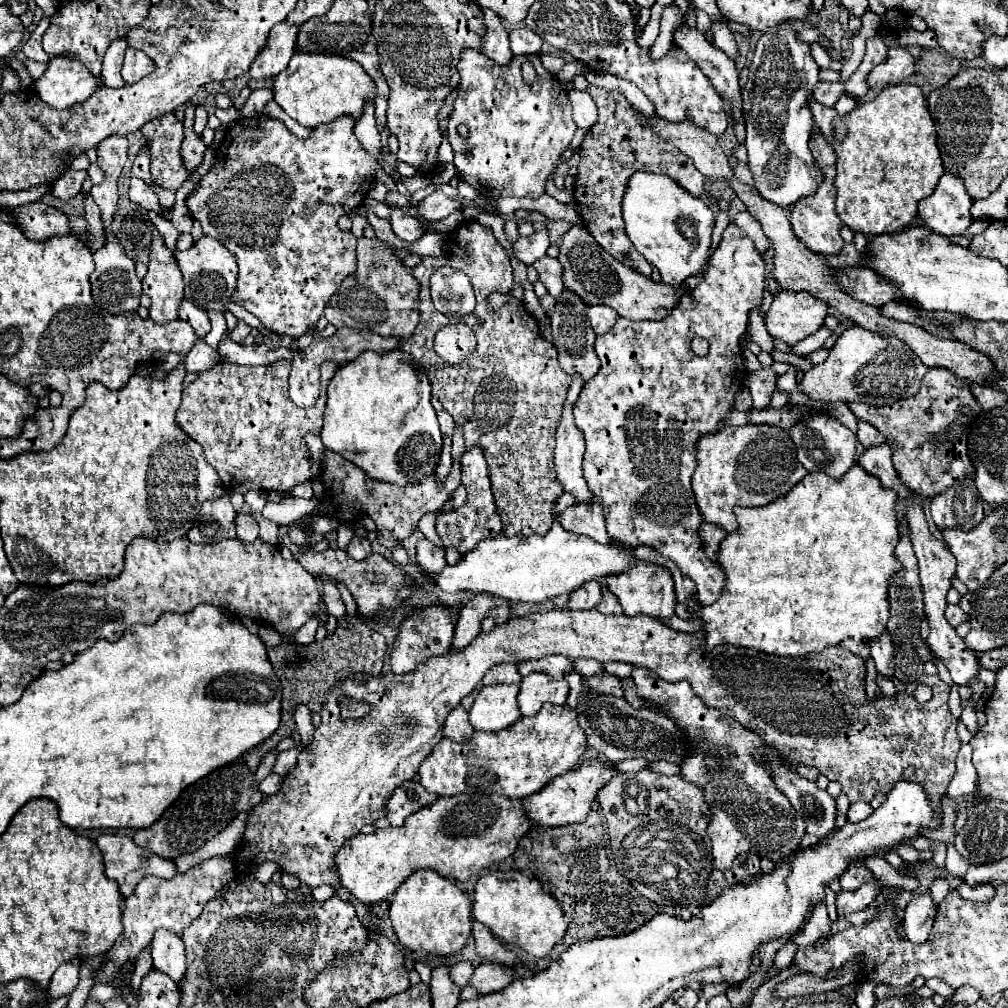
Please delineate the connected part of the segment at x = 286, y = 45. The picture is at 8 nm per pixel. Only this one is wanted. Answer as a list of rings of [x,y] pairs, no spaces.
[[[286,22],[276,24],[270,30],[266,46],[250,66],[252,78],[272,78],[286,70],[292,54],[296,52],[296,34],[298,26],[288,26]]]

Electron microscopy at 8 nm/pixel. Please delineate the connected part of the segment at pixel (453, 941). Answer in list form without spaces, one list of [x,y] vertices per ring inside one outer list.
[[[416,870],[394,892],[390,920],[404,948],[448,956],[460,952],[472,934],[472,904],[450,880],[432,870]]]

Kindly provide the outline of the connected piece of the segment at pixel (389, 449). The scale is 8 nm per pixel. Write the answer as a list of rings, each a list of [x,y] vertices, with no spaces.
[[[392,350],[388,354],[364,352],[360,358],[344,364],[328,384],[326,416],[320,432],[322,442],[328,450],[350,460],[374,480],[392,482],[398,486],[418,482],[418,476],[428,476],[434,472],[442,452],[442,434],[430,398],[430,380],[412,362],[410,354],[404,354],[402,350]]]

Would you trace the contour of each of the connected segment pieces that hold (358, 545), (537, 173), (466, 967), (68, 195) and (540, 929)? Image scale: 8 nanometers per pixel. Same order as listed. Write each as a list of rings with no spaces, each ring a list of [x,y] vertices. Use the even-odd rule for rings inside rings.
[[[352,538],[350,540],[350,544],[346,546],[346,552],[354,558],[354,560],[364,560],[366,556],[370,556],[370,552],[372,552],[372,548],[370,548],[370,542],[368,542],[368,538]]]
[[[462,50],[460,62],[460,90],[454,102],[454,112],[448,122],[448,140],[454,148],[454,166],[460,180],[474,186],[484,198],[496,200],[498,196],[526,196],[526,198],[540,198],[544,194],[544,184],[548,174],[552,174],[560,162],[560,156],[566,148],[570,148],[570,140],[576,132],[576,124],[572,120],[572,106],[568,100],[568,92],[560,84],[560,80],[546,72],[540,66],[538,56],[514,56],[514,60],[506,66],[494,64],[486,54],[478,50]],[[532,60],[536,68],[536,82],[530,86],[522,80],[522,64]],[[456,126],[468,126],[470,142],[466,142],[458,132]],[[470,148],[472,158],[466,158],[466,150]]]
[[[460,961],[451,967],[450,975],[452,980],[457,983],[460,988],[464,988],[468,984],[474,970],[475,965],[471,962]]]
[[[68,170],[62,178],[58,178],[52,186],[52,196],[68,202],[72,200],[74,196],[80,194],[82,190],[82,182],[86,180],[86,172],[76,172],[76,170]]]
[[[518,870],[480,876],[474,888],[474,918],[486,924],[494,936],[516,944],[532,956],[544,958],[566,934],[566,920],[558,902],[544,892],[540,880],[528,878]]]

